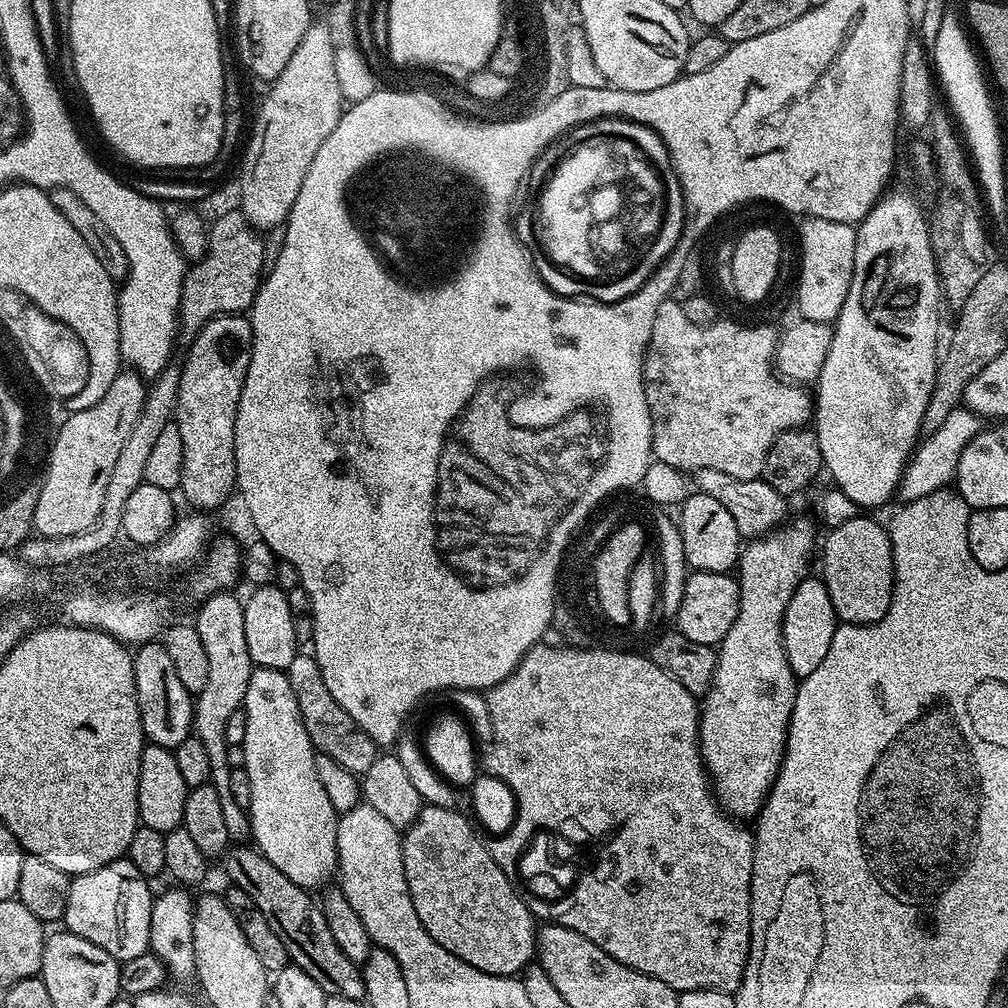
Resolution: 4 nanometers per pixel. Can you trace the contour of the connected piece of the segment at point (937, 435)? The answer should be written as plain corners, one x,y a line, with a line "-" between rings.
958,406
950,414
946,414
946,422
934,430
934,434
924,436
917,443
912,459
904,468
904,477
900,479
900,487
896,489
895,499
901,505
914,502
918,498
926,498
926,494
934,494
938,490
948,488
956,479
958,458
962,458
962,450
982,430
981,417
966,406

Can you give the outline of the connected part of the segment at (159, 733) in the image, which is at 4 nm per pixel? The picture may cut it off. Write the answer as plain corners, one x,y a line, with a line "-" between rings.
149,642
139,645
132,657
132,665
145,741
169,750
177,748
193,731
193,693
188,692
186,686
182,686
178,673
174,671
174,665
170,662
170,654
166,654
163,643

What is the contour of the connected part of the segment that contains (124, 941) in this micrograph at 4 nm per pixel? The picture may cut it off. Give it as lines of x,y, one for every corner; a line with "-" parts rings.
121,858
102,866
93,872
71,877
66,898
63,927
67,931
78,934
78,938
86,938
86,942
94,942
94,946
102,946
106,954
121,962
130,958
138,958
149,951
150,914
154,895
148,888
147,879
126,858

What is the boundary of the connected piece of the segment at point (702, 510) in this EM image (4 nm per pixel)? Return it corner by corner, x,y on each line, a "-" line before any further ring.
696,490
679,505
678,512
687,567
697,572
731,573
740,562
742,537
738,526
734,526
734,518
730,518
730,510
726,510
722,502
710,498
710,494

